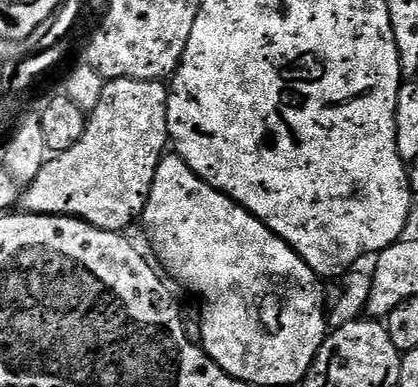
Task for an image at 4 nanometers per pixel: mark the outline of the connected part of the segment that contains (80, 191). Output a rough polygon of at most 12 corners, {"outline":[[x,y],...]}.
{"outline":[[111,79],[27,215],[125,232],[170,143],[165,82]]}

